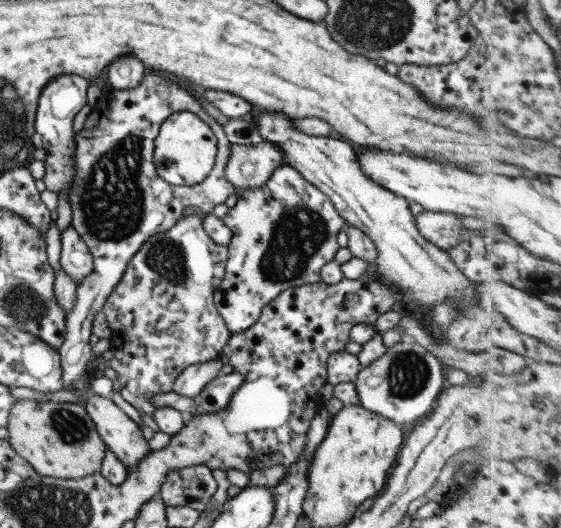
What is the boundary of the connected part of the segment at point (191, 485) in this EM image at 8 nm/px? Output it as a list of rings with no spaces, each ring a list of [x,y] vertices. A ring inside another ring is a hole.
[[[205,464],[169,470],[159,492],[164,505],[191,507],[203,512],[218,488],[211,471]]]

